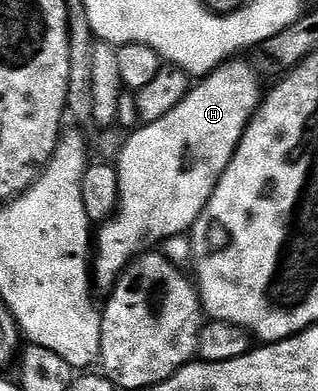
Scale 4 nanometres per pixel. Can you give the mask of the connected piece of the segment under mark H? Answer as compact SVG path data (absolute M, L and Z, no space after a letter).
M231 59L225 61L223 65L219 65L213 73L207 73L191 88L190 94L180 103L176 103L176 107L172 107L172 111L168 111L168 115L164 115L164 119L156 119L155 121L147 121L141 127L135 128L129 134L130 137L121 142L120 148L116 156L116 168L118 170L118 183L120 185L120 195L118 196L118 209L109 221L101 222L99 231L96 233L96 252L92 257L92 281L95 286L98 285L103 291L113 289L118 277L123 269L130 264L136 257L141 257L143 253L158 247L161 241L166 241L169 237L178 237L189 234L193 230L194 225L198 221L198 216L204 211L204 207L208 203L208 199L212 199L212 195L216 191L216 187L220 183L220 179L224 175L224 171L228 167L228 163L232 163L232 155L236 155L236 147L240 143L240 139L244 135L244 131L248 127L248 123L254 118L254 113L258 110L258 106L262 104L264 96L264 88L258 82L258 73L249 65L248 62L242 61L246 59Z

